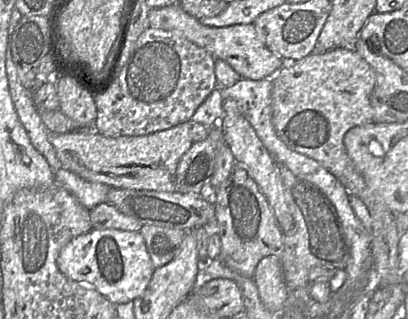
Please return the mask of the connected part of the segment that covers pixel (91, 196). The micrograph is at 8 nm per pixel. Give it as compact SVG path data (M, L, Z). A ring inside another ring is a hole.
M60 168L54 171L55 183L70 192L87 210L107 202L110 186L87 181L77 174Z

